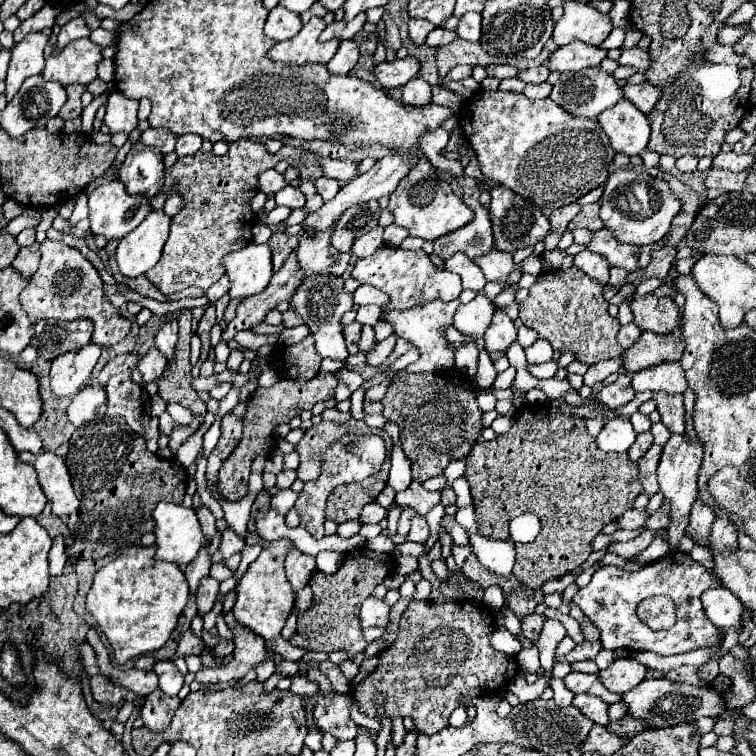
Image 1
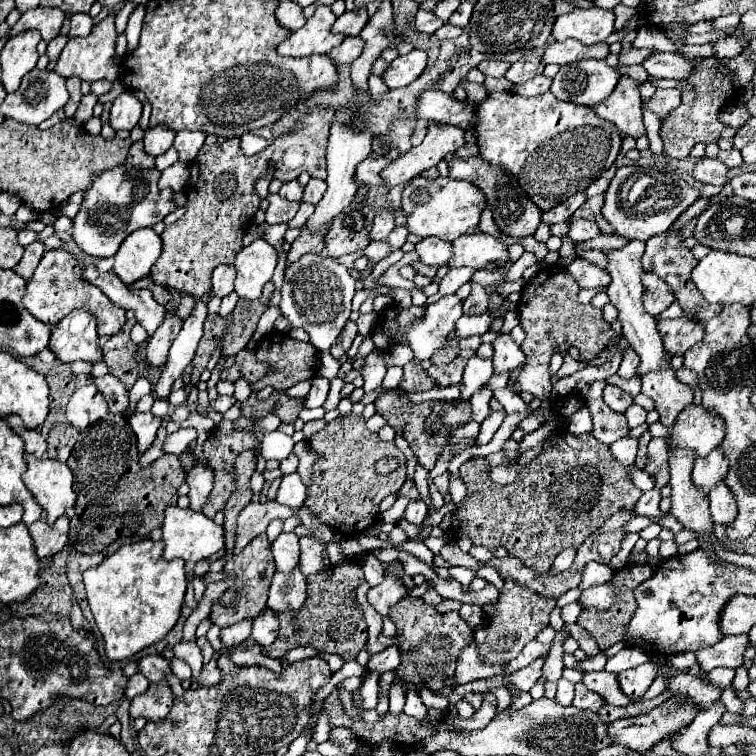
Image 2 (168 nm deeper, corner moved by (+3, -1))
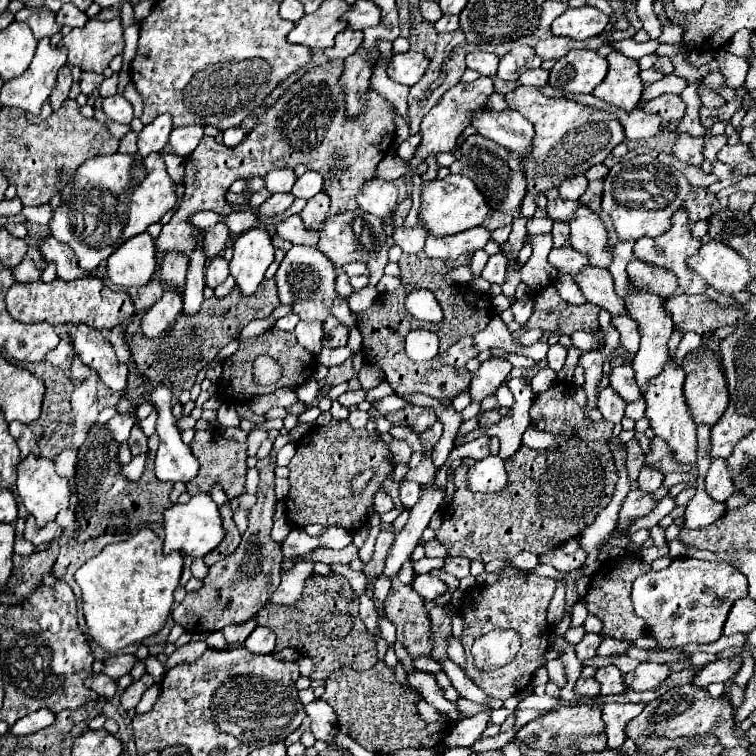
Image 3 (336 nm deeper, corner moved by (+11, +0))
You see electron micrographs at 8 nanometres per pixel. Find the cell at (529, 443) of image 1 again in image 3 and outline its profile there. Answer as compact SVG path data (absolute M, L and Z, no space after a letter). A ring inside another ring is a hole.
M570 438L564 446L554 450L532 450L528 446L520 446L520 450L508 458L508 484L500 492L472 492L468 486L468 466L460 466L454 472L454 498L446 506L442 516L442 526L436 530L436 540L448 548L452 556L464 556L468 560L490 562L494 558L510 558L516 552L532 552L536 556L546 554L570 538L580 536L580 532L594 522L594 518L604 510L614 494L614 486L618 480L618 472L612 460L612 454L604 442ZM574 482L588 482L588 490L578 492L572 490Z

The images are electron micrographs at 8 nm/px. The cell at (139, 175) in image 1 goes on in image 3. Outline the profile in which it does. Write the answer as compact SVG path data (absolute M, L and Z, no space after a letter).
M128 132L122 140L120 140L120 150L122 154L134 154L136 152L136 140L138 140L138 134L136 132Z

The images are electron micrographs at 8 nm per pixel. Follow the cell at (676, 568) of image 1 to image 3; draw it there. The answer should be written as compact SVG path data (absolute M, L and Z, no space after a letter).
M674 558L668 568L640 576L632 586L636 616L646 620L646 634L656 638L660 648L686 644L710 644L722 636L724 620L734 600L748 596L746 576L726 562L696 558Z

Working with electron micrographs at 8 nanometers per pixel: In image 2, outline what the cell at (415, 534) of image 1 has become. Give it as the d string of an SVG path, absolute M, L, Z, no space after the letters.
M410 501L408 507L406 507L406 513L404 513L404 515L406 515L406 519L408 519L410 523L420 525L420 523L424 521L426 513L428 513L428 507L426 507L424 501Z

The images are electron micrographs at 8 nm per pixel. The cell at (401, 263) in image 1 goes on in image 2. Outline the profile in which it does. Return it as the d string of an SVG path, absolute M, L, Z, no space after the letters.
M468 267L450 269L450 273L440 281L440 289L438 289L438 293L436 293L436 295L432 295L432 297L428 297L428 301L426 301L426 303L430 305L430 303L436 303L438 299L442 299L442 297L446 297L446 295L456 293L456 289L458 289L460 285L464 285L464 283L472 281L474 271L476 271L476 269L468 269Z

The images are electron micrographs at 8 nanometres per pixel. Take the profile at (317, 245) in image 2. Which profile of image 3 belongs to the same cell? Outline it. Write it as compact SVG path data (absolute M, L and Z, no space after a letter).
M324 192L316 194L314 198L308 200L308 204L304 206L304 210L300 212L304 228L316 232L318 226L324 224L328 212L330 212L330 198L328 198L328 194L324 194Z

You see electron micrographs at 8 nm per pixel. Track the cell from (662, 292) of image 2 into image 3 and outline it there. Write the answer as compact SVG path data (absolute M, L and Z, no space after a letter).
M632 260L628 264L626 272L628 272L628 278L632 280L632 284L640 292L656 294L662 300L670 298L678 288L676 276L672 276L672 272L668 272L666 268L654 268L650 264L644 264L642 260Z

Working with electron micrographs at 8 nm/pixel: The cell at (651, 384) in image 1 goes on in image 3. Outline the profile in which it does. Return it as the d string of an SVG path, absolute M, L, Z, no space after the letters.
M580 206L570 222L572 248L586 254L590 264L608 270L612 264L612 248L608 248L606 228L590 208Z

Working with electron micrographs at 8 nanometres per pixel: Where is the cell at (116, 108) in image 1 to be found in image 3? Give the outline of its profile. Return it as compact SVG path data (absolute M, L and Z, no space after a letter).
M114 94L110 98L104 98L102 100L102 110L104 114L114 120L114 122L120 122L120 124L130 124L132 122L132 104L120 96L120 94Z

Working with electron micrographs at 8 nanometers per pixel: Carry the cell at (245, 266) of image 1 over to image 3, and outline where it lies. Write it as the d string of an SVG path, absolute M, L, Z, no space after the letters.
M252 228L236 238L234 256L230 260L230 274L236 278L236 286L244 296L252 296L256 292L272 260L274 246L266 230Z

